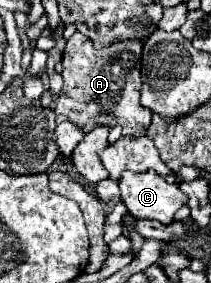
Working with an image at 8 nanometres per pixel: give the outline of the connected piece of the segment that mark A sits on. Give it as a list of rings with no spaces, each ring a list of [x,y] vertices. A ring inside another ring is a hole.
[[[80,32],[68,40],[62,56],[64,88],[56,100],[56,114],[64,114],[70,122],[78,124],[84,132],[94,126],[122,126],[124,136],[142,136],[152,120],[152,112],[140,104],[140,64],[144,40],[124,40],[96,50],[92,40]]]

